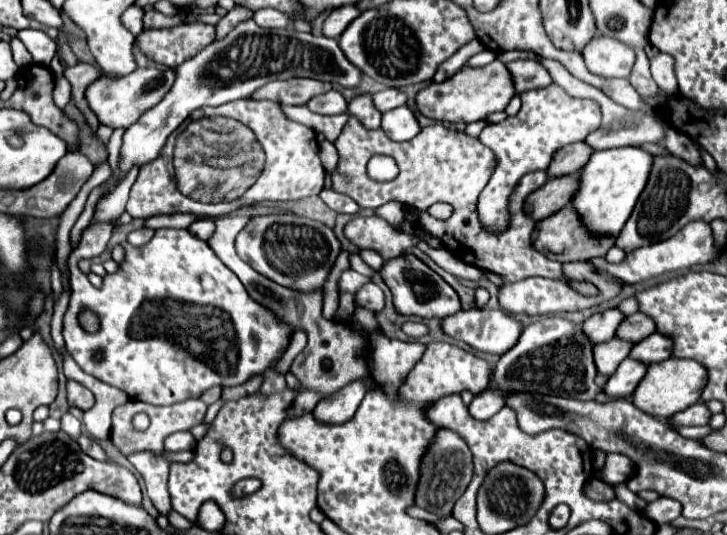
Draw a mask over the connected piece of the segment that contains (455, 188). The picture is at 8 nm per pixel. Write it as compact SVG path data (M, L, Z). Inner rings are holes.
M349 116L349 122L341 130L341 136L335 140L335 148L339 152L339 168L333 174L333 190L351 196L361 208L379 208L389 200L399 200L403 204L415 206L421 212L419 224L427 232L437 236L449 252L463 260L465 250L471 250L475 254L475 266L501 274L505 282L517 282L531 276L563 276L559 262L549 260L533 248L531 232L535 228L535 222L523 212L525 198L547 182L545 172L529 172L519 180L517 188L509 196L509 226L507 230L495 234L485 230L477 212L477 198L495 168L495 156L477 138L471 138L465 132L449 130L441 124L433 124L423 128L415 138L407 142L393 142L381 128L367 130L359 124L357 118ZM375 154L391 156L397 162L399 176L395 180L377 182L367 176L365 166ZM437 202L445 202L453 208L453 214L447 220L439 220L427 212L427 208Z

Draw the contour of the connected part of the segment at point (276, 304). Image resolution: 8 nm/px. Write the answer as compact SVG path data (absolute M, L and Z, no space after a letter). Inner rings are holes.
M219 216L215 218L215 224L211 218L203 218L197 220L189 226L189 232L199 236L201 240L209 240L207 244L215 250L215 254L225 262L225 266L229 266L237 278L243 282L243 286L247 288L247 292L259 302L265 304L269 308L273 308L281 318L289 320L289 324L299 330L307 330L309 334L309 342L305 346L305 350L293 360L291 364L291 372L295 374L295 378L299 380L301 388L297 392L317 392L321 398L329 398L335 392L339 392L341 388L345 388L347 384L355 382L356 380L365 380L370 378L369 368L367 368L367 360L363 360L363 336L361 336L361 326L357 322L351 322L349 326L343 326L341 322L335 320L325 320L322 313L323 306L323 290L314 292L291 292L291 288L285 288L281 284L273 284L273 280L257 274L253 268L249 268L249 264L245 264L245 260L241 260L237 256L235 250L236 235L242 230L249 222L249 218L245 216ZM331 358L333 366L327 372L323 368L323 360Z

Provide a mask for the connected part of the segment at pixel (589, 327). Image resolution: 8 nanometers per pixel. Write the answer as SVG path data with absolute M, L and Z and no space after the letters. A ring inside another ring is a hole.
M611 308L611 310L589 316L581 324L581 328L585 330L585 336L589 336L589 340L593 340L593 344L599 344L599 342L611 340L615 336L615 330L621 320L623 320L623 314L617 308Z

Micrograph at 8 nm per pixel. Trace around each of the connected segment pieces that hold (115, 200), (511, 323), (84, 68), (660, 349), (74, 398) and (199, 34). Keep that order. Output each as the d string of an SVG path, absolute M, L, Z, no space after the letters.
M131 168L125 174L125 180L121 180L121 184L117 184L117 188L113 188L113 192L109 192L109 196L103 196L99 200L95 216L93 216L89 226L115 224L117 222L117 218L125 212L125 204L129 200L129 188L133 186L137 174L139 174L139 168Z
M459 310L453 316L441 320L441 328L447 336L467 342L471 348L503 354L521 336L521 324L503 310Z
M75 64L73 68L69 68L69 70L65 72L65 78L71 82L71 88L73 88L73 90L71 90L71 96L73 96L75 104L81 108L81 112L85 114L85 118L89 120L89 124L91 124L91 126L99 126L95 114L89 110L89 106L87 106L85 100L83 100L85 88L87 88L95 78L99 78L97 70L95 70L91 64Z
M655 332L655 334L647 336L645 340L637 342L629 352L629 358L641 360L643 364L661 362L669 356L671 356L671 340L663 334L659 334L659 332Z
M67 380L67 400L69 406L77 406L81 410L89 410L95 404L95 396L75 380Z
M195 22L195 24L179 24L173 28L159 28L159 30L143 30L139 36L135 36L135 46L155 64L165 64L169 68L175 68L177 64L183 64L183 60L189 60L189 56L195 56L205 48L205 44L211 44L215 38L215 26Z

